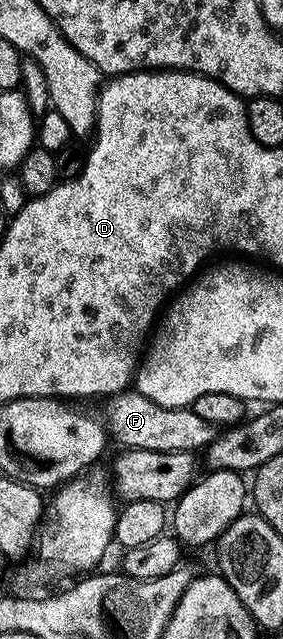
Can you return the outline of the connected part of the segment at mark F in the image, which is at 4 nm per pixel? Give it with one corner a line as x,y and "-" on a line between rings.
135,390
119,392
107,404
104,415
107,433
125,449
158,450
160,453
198,452
211,445
220,433
215,424
203,421
189,407
162,408

